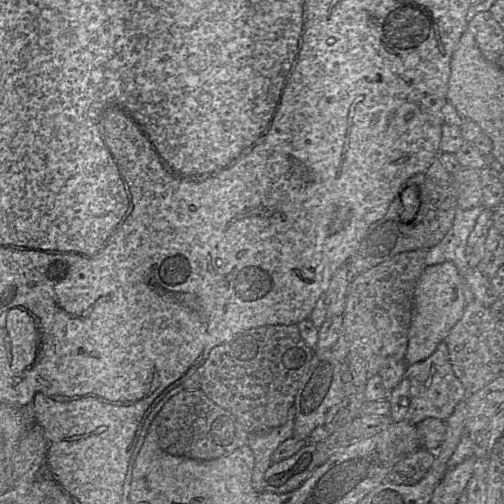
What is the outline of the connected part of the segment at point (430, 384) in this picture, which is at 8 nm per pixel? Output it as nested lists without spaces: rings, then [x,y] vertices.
[[[441,342],[428,359],[410,364],[401,382],[391,390],[388,398],[390,403],[390,417],[394,422],[406,421],[416,426],[427,418],[438,418],[445,421],[452,414],[455,406],[459,402],[466,400],[468,395],[461,381],[453,371],[446,344]]]

